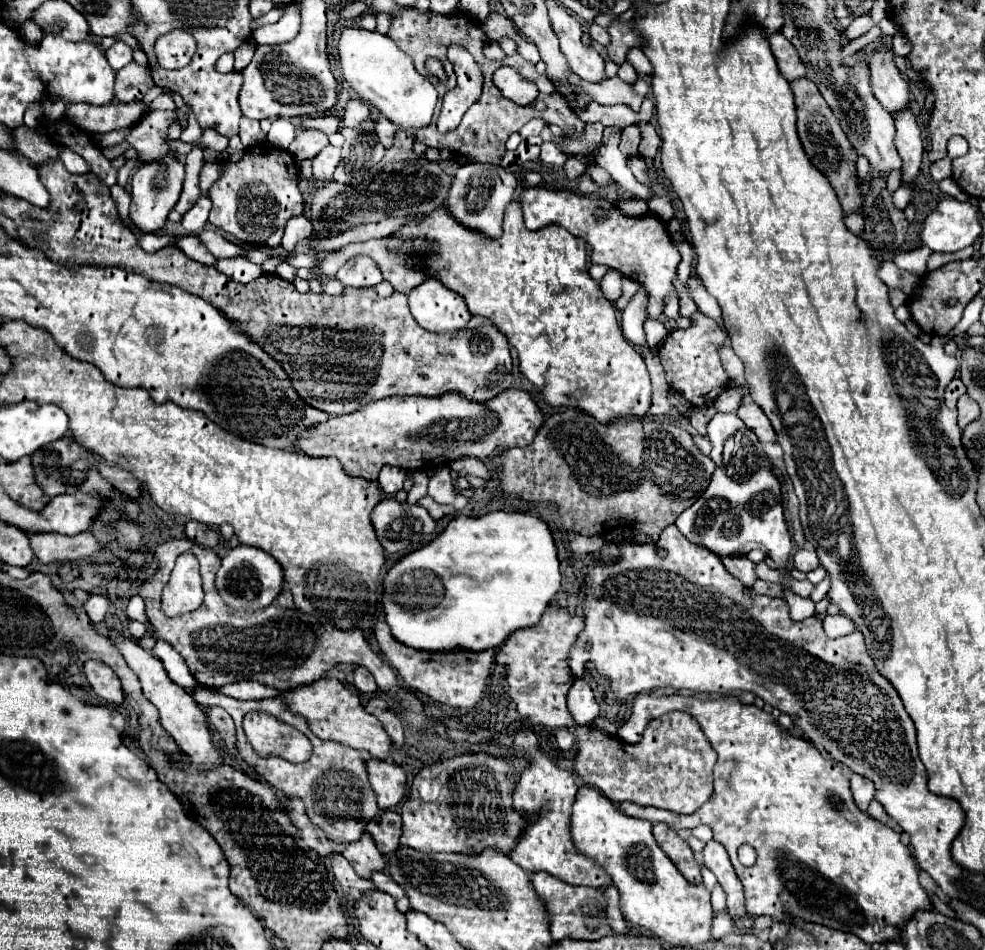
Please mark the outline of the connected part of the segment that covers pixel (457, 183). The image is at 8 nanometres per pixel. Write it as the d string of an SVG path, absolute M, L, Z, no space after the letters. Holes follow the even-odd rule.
M466 164L460 166L454 178L454 186L448 196L448 210L454 216L458 224L464 228L476 230L484 234L486 238L500 238L502 234L502 214L504 208L512 202L514 190L516 190L516 176L512 172L502 170L496 164ZM460 190L466 190L468 194L460 194Z

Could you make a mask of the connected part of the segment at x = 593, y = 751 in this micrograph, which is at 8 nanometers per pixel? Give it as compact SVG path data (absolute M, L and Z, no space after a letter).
M668 712L648 724L648 736L638 744L620 742L602 734L596 726L574 726L580 750L574 758L576 774L602 790L614 804L630 800L640 806L656 806L676 814L694 814L712 794L712 768L716 752L702 734L700 724L686 712Z

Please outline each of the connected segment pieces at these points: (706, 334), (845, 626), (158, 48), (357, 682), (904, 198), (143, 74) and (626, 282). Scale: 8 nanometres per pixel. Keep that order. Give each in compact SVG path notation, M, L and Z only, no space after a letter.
M694 312L690 320L692 324L686 330L674 330L666 336L664 344L658 348L658 356L670 388L692 406L704 406L712 404L716 396L728 386L728 374L718 354L718 350L726 344L726 332L712 318L700 312Z
M836 614L836 616L826 616L822 620L822 628L824 628L824 634L828 638L838 638L838 636L844 636L848 632L854 632L854 624L848 622L846 616L842 614Z
M172 30L154 42L156 60L166 70L184 68L194 52L196 42L190 38L190 34L186 34L186 30Z
M358 666L358 668L354 670L354 686L356 686L360 692L376 692L376 690L378 690L372 674L370 674L366 668L362 668L362 666Z
M904 184L904 186L900 186L900 188L892 194L892 196L894 196L894 198L892 198L892 200L894 200L894 206L896 206L898 210L904 210L904 208L910 204L910 200L914 198L914 194L916 194L916 192L924 194L922 190L914 190L914 188L906 186L906 184Z
M130 62L128 66L116 72L114 96L118 102L140 102L152 86L154 82L150 70L136 62Z
M622 276L622 296L616 300L616 308L622 312L626 308L626 304L630 302L634 290L638 290L638 282L634 282L632 278L626 278Z

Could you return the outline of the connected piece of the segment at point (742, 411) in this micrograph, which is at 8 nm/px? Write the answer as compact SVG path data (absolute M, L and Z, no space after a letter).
M744 402L738 408L738 418L746 424L746 428L750 428L760 440L766 438L768 442L776 440L774 428L770 426L770 420L766 418L766 414L762 414L762 408L754 402Z

